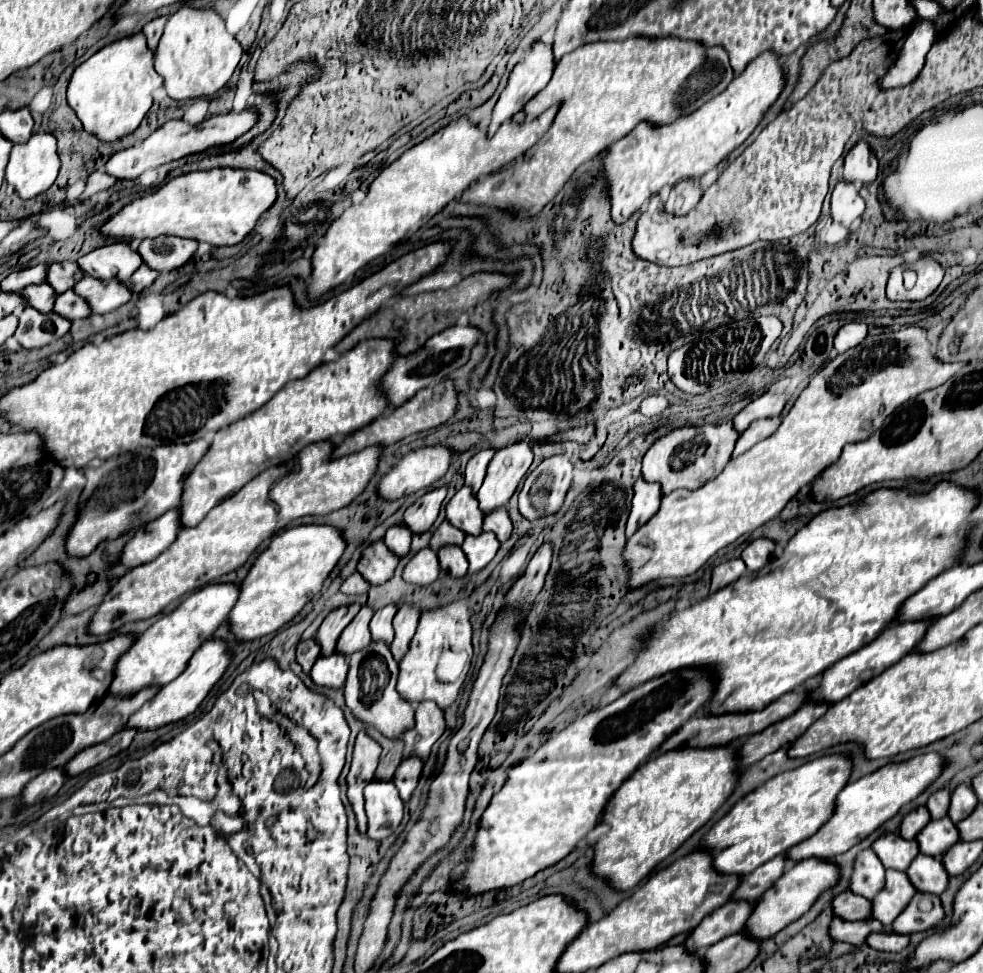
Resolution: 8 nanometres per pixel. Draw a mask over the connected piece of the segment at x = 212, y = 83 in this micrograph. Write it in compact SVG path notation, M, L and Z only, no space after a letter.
M183 4L169 16L165 32L155 50L155 70L165 80L165 90L173 100L211 96L227 84L241 58L241 44L225 28L225 20L213 10Z

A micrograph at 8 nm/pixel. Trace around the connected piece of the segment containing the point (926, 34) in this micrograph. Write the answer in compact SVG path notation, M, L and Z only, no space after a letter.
M919 20L909 32L897 62L891 66L889 74L881 80L881 86L895 88L913 82L913 78L917 78L917 72L921 72L921 66L925 64L925 54L933 46L935 38L937 38L935 24L929 20Z

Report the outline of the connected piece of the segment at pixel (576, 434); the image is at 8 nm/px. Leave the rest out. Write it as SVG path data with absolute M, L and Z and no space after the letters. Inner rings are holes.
M587 424L587 426L579 426L579 428L571 428L571 430L565 430L565 432L559 432L555 436L551 436L547 442L555 444L555 442L567 442L567 440L573 440L573 442L579 442L579 444L587 444L595 434L595 426L593 424Z

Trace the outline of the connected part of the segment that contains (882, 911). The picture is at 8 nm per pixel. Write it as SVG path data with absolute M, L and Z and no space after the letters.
M887 870L885 888L881 890L881 894L877 894L877 898L873 898L873 918L891 926L893 920L907 908L915 892L917 890L909 882L907 874L901 874L897 870Z

